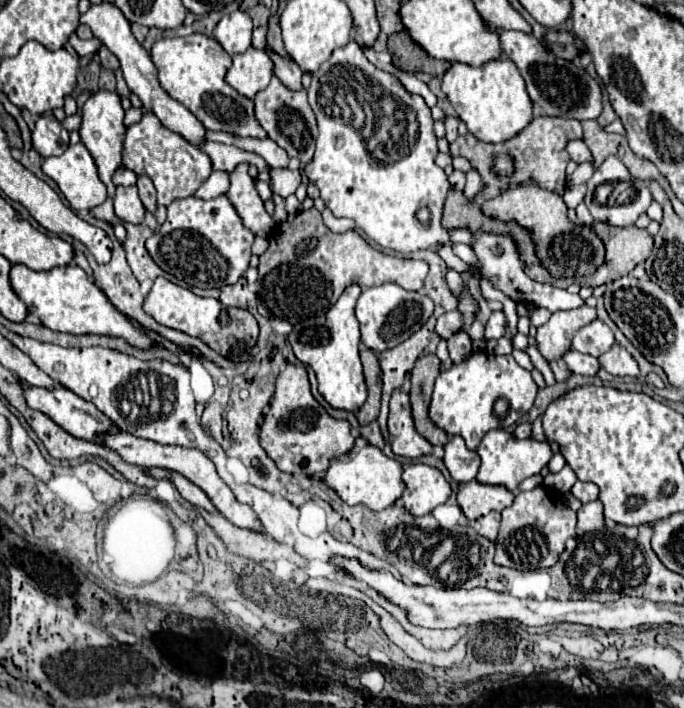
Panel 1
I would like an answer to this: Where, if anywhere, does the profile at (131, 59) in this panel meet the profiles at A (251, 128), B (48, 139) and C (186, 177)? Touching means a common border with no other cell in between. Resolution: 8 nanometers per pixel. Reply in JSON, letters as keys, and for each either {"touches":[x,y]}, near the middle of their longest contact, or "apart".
{"A":{"touches":[172,96]},"B":"apart","C":{"touches":[172,130]}}

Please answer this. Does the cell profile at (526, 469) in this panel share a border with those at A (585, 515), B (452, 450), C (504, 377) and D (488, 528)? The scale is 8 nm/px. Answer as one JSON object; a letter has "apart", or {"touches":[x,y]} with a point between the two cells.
{"A":"apart","B":{"touches":[479,464]},"C":{"touches":[486,433]},"D":"apart"}

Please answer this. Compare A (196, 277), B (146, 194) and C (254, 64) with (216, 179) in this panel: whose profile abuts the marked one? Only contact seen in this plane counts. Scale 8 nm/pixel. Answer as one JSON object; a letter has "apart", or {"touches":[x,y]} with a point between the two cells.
{"A":{"touches":[209,198]},"B":"apart","C":"apart"}

